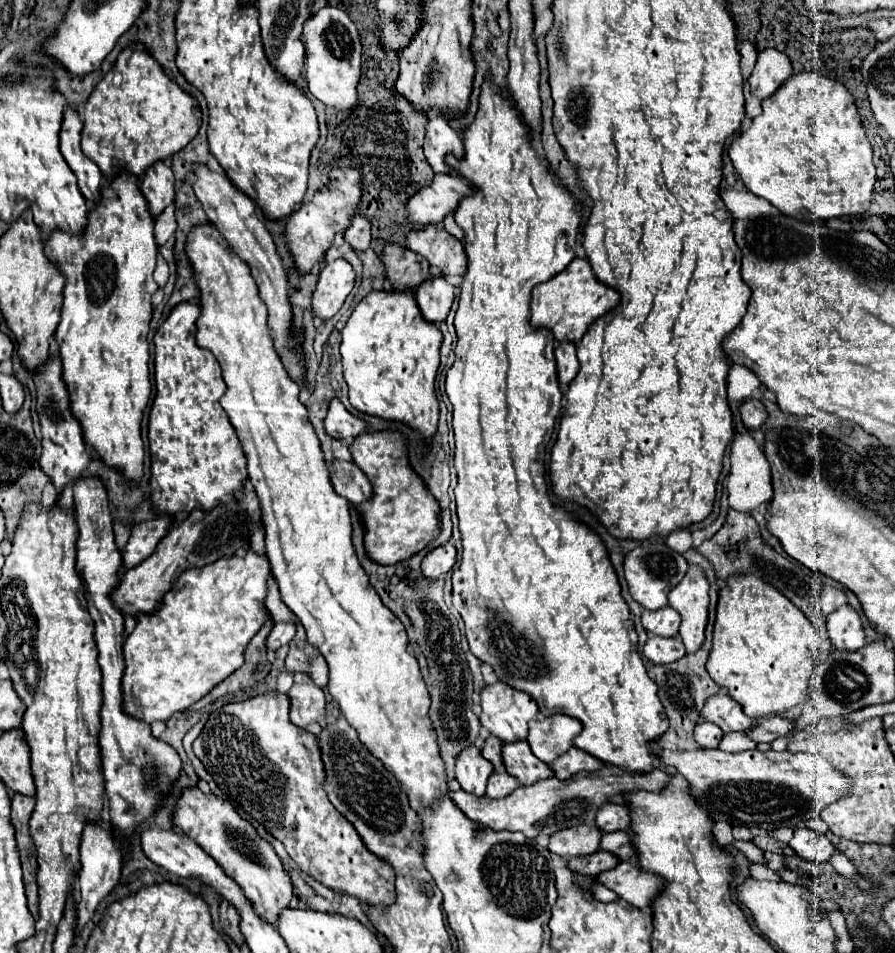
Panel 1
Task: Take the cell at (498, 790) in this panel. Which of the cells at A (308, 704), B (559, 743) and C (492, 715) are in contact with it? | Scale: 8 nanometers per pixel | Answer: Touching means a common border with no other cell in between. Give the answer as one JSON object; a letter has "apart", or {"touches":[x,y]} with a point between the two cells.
{"A":"apart","B":"apart","C":"apart"}

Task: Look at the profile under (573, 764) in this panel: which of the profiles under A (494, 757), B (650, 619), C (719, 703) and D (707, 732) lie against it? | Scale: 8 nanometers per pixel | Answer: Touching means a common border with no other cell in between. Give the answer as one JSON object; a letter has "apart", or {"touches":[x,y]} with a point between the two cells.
{"A":"apart","B":"apart","C":"apart","D":"apart"}

